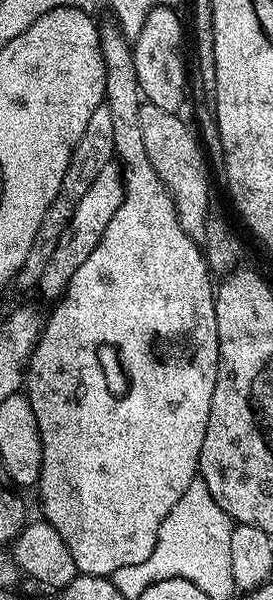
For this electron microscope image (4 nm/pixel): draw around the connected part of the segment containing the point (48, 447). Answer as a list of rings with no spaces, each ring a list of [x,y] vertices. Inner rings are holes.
[[[110,24],[103,26],[99,35],[101,40],[101,56],[105,60],[105,92],[107,97],[105,104],[109,108],[109,117],[113,119],[113,140],[115,143],[115,158],[121,163],[123,171],[123,203],[121,208],[117,208],[113,220],[109,220],[109,228],[105,228],[105,236],[101,236],[101,244],[97,244],[97,248],[93,248],[93,252],[89,252],[89,260],[85,260],[85,264],[81,264],[81,268],[77,268],[77,272],[73,272],[73,276],[69,280],[67,290],[63,297],[54,303],[55,311],[51,315],[46,315],[45,321],[41,326],[39,343],[35,345],[35,352],[31,356],[31,361],[25,371],[25,393],[29,404],[33,404],[33,416],[37,416],[37,428],[41,432],[41,448],[43,449],[43,463],[41,464],[41,476],[37,493],[39,493],[39,502],[43,505],[42,517],[53,528],[57,528],[57,532],[61,532],[61,540],[65,540],[65,548],[69,548],[69,552],[73,555],[73,564],[76,571],[89,576],[108,577],[113,572],[117,572],[117,568],[129,568],[129,564],[141,564],[141,560],[146,560],[153,552],[155,541],[157,540],[157,532],[161,528],[161,524],[165,520],[165,516],[169,516],[169,512],[173,512],[173,504],[177,504],[177,500],[181,500],[181,496],[185,492],[185,488],[189,488],[189,484],[193,484],[199,472],[199,457],[201,456],[201,444],[205,440],[205,428],[209,424],[209,408],[213,400],[213,388],[217,384],[217,368],[219,367],[219,337],[217,336],[217,316],[215,315],[215,290],[213,289],[213,275],[207,268],[207,259],[203,256],[200,243],[196,239],[190,238],[185,232],[185,228],[181,228],[179,217],[175,211],[175,205],[171,199],[170,192],[165,188],[165,184],[161,180],[161,176],[157,176],[157,172],[153,168],[153,164],[149,164],[149,156],[145,152],[145,144],[141,140],[141,112],[140,106],[143,105],[145,99],[140,93],[137,70],[134,68],[134,52],[132,43],[128,37],[120,31],[119,26]],[[104,354],[112,354],[115,358],[115,366],[113,372],[108,374],[101,368],[101,360]]]

